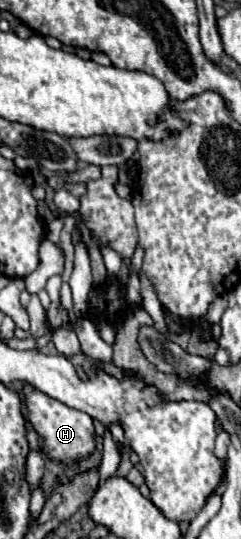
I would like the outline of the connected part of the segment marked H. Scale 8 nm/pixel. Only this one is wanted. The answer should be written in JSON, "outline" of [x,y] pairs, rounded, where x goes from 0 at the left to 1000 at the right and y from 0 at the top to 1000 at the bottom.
{"outline":[[[95,712],[87,731],[104,738],[112,779],[137,787],[145,801],[170,809],[170,835],[212,853],[253,857],[253,861],[295,861],[295,857],[328,857],[336,850],[361,850],[394,835],[402,809],[394,809],[394,794],[386,794],[386,776],[369,768],[286,757],[286,753],[253,750],[245,742],[220,742],[212,735],[178,731],[170,724],[137,720],[129,712]]]}

